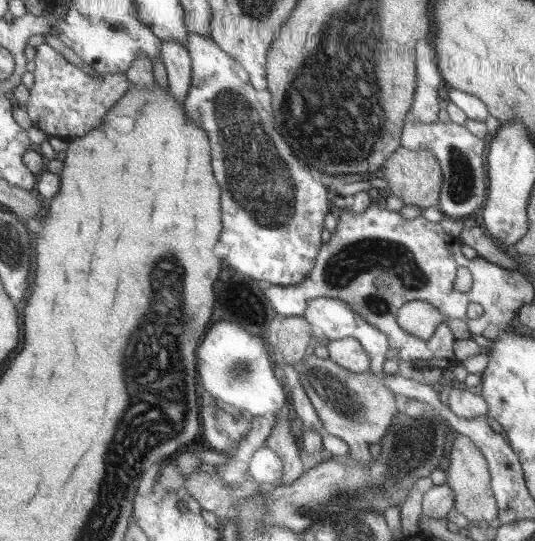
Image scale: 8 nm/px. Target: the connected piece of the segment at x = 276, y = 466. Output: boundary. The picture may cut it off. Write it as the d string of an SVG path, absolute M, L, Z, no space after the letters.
M263 445L249 458L249 474L257 482L277 484L283 476L282 459L267 445Z

